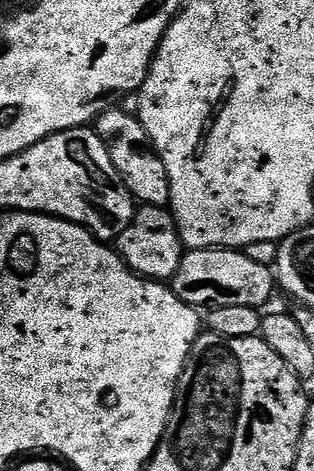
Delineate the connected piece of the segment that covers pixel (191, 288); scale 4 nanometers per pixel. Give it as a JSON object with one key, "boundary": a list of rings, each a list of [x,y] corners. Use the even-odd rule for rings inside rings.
{"boundary":[[[193,248],[185,251],[182,262],[170,281],[172,293],[197,310],[205,310],[204,308],[215,310],[226,306],[250,306],[257,310],[263,309],[263,304],[272,296],[272,284],[274,288],[274,272],[271,267],[253,262],[248,257],[247,251],[234,248]]]}

